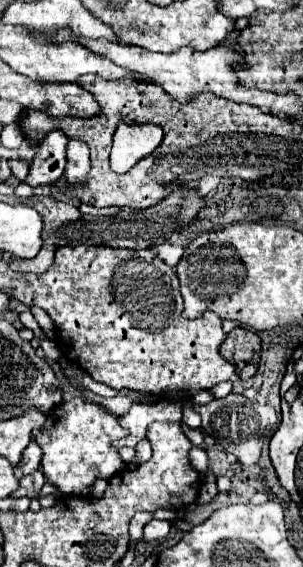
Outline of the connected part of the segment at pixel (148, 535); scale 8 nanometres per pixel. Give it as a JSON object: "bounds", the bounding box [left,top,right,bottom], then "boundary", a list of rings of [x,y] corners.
{"bounds":[144,520,170,540],"boundary":[[[150,520],[144,528],[144,540],[160,540],[170,532],[170,522],[166,520]]]}

